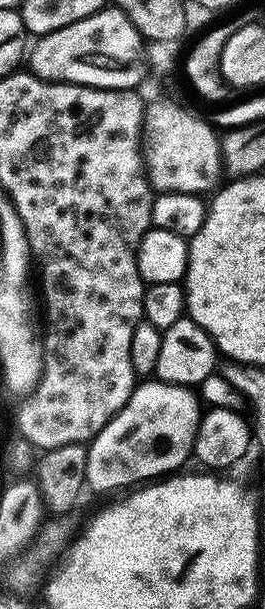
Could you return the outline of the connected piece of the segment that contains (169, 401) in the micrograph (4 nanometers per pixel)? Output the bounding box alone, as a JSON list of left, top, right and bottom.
[85,378,202,492]

